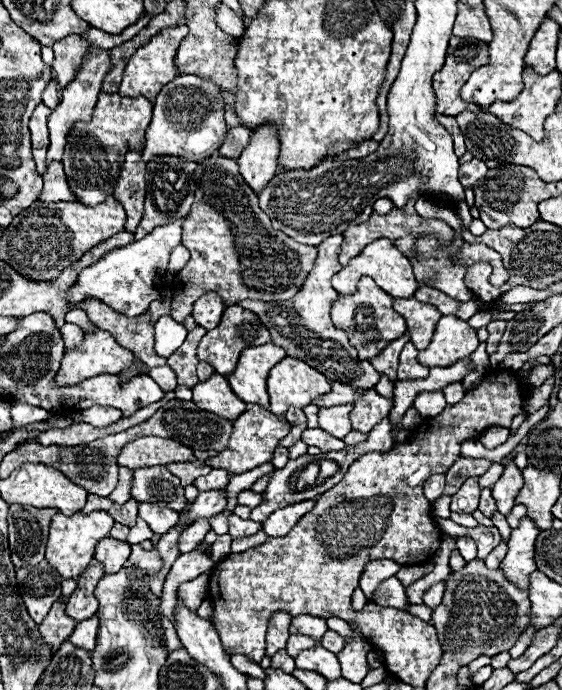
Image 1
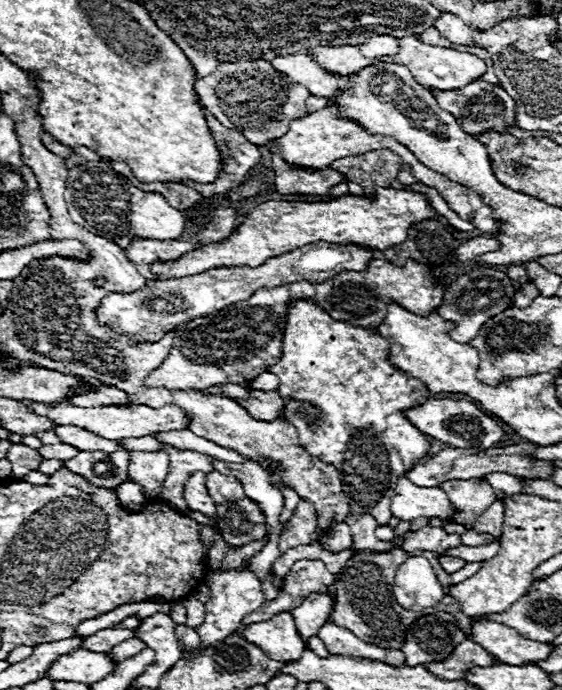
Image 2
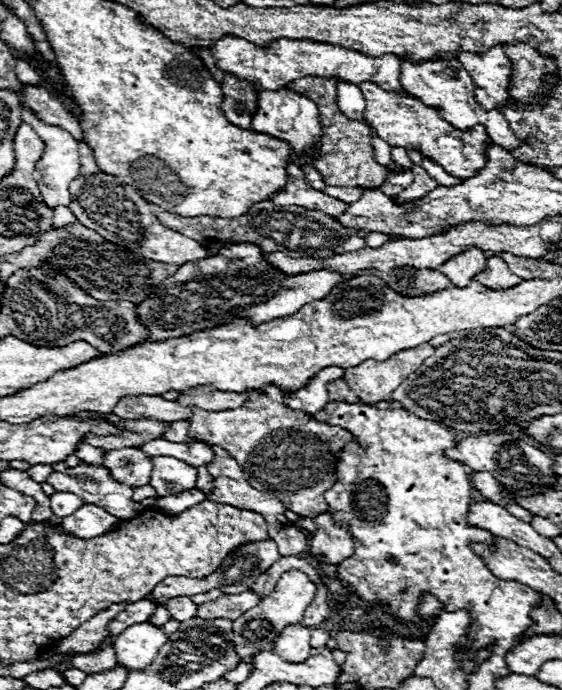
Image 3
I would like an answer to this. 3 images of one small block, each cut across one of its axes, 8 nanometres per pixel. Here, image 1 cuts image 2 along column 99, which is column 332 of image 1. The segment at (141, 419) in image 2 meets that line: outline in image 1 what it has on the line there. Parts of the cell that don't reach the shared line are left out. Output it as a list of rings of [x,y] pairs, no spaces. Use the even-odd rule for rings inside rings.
[[[350,404],[332,406],[332,408],[320,408],[320,412],[318,412],[318,426],[322,430],[326,430],[328,434],[336,436],[336,438],[344,438],[352,430],[350,412],[352,412]]]

